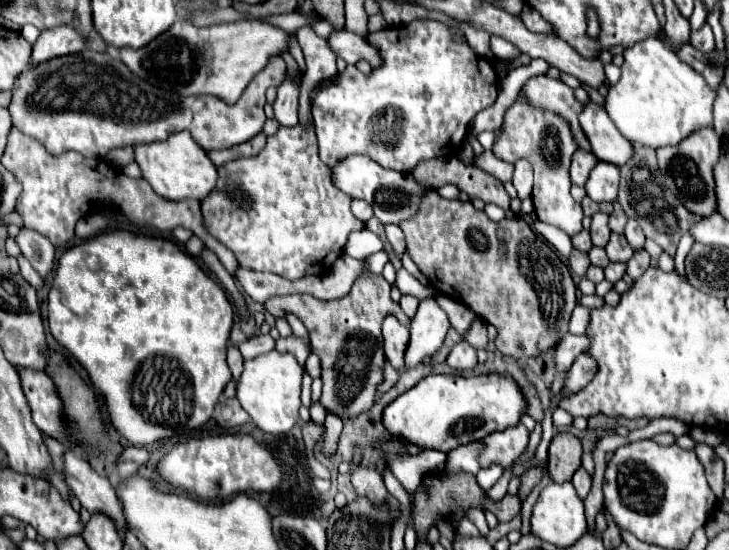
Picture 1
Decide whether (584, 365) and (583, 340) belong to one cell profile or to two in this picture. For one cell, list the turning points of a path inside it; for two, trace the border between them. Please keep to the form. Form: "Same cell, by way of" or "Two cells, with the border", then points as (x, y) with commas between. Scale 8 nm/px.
Two cells, with the border (568, 372), (568, 370), (573, 366), (575, 359), (577, 359), (579, 355), (588, 354)

